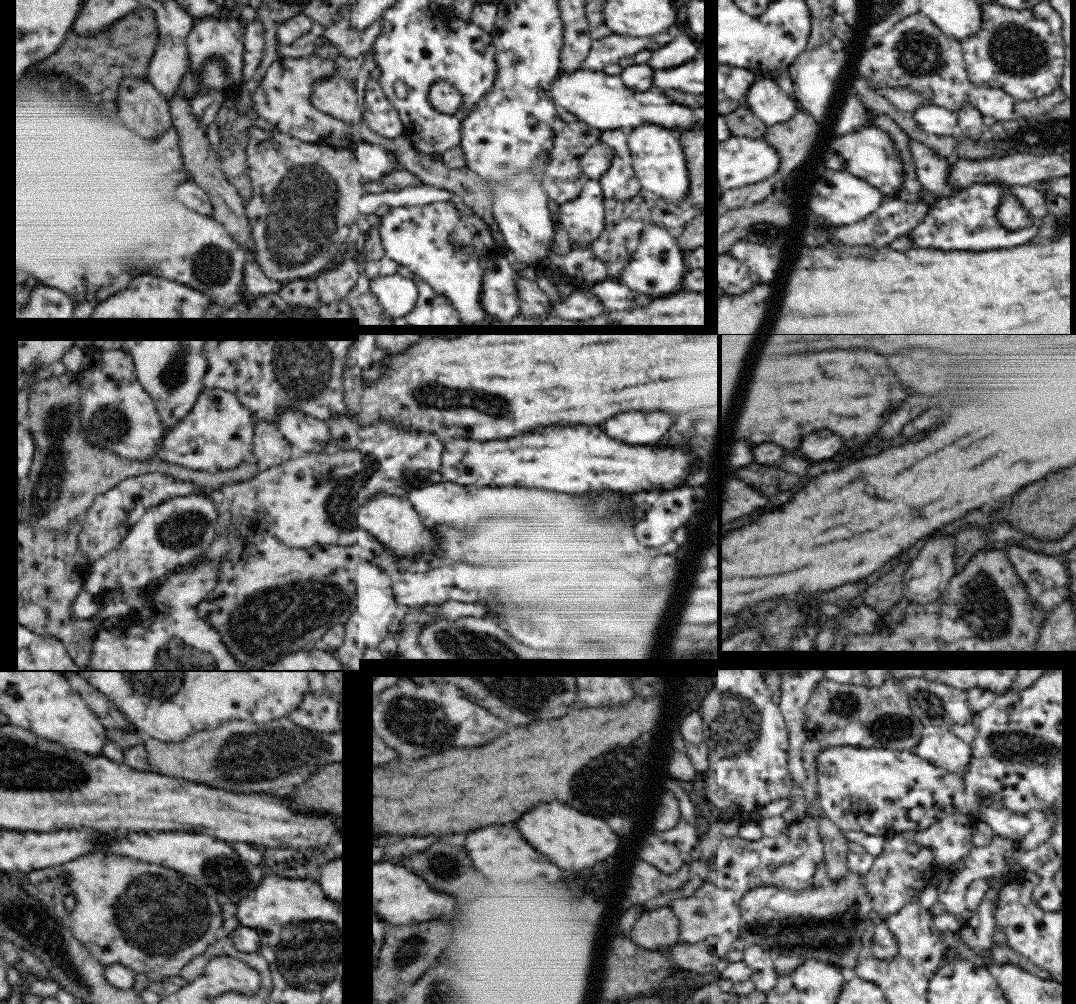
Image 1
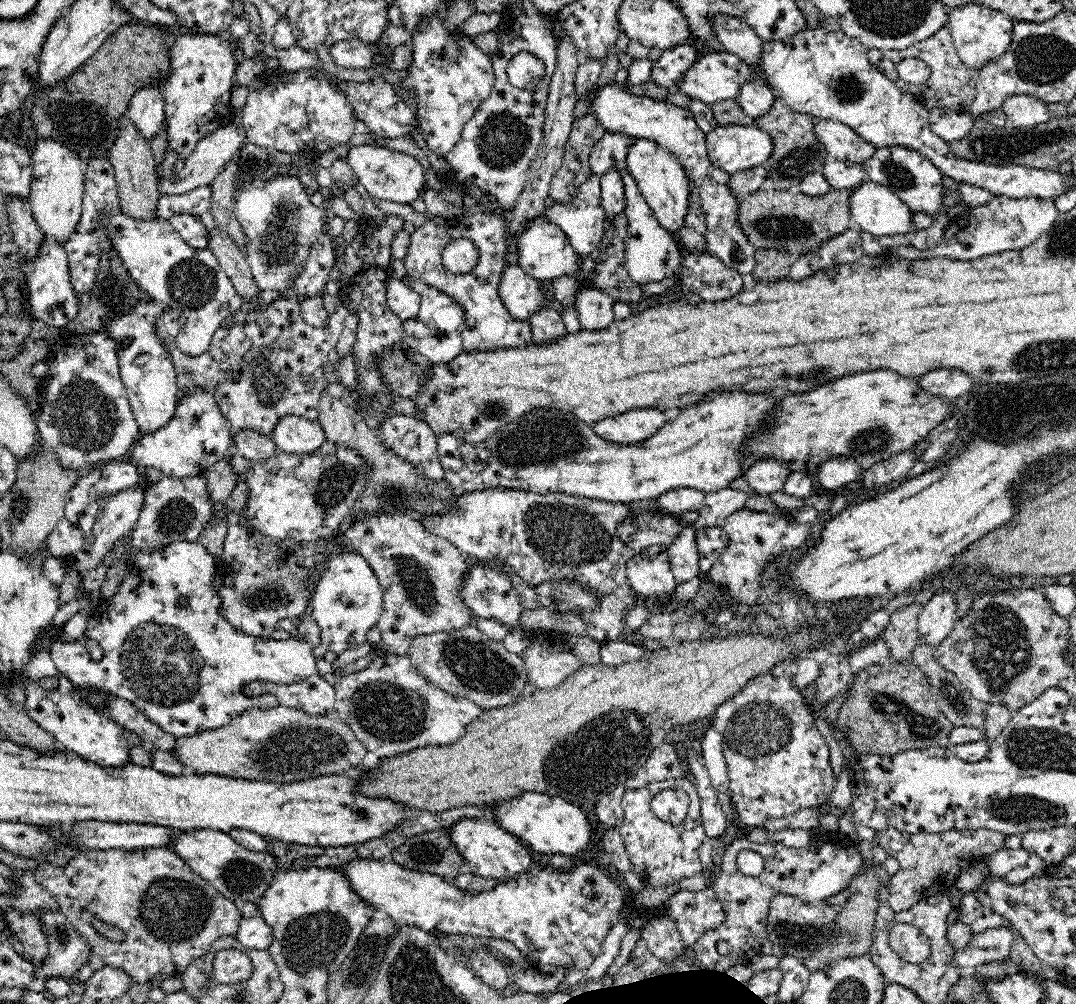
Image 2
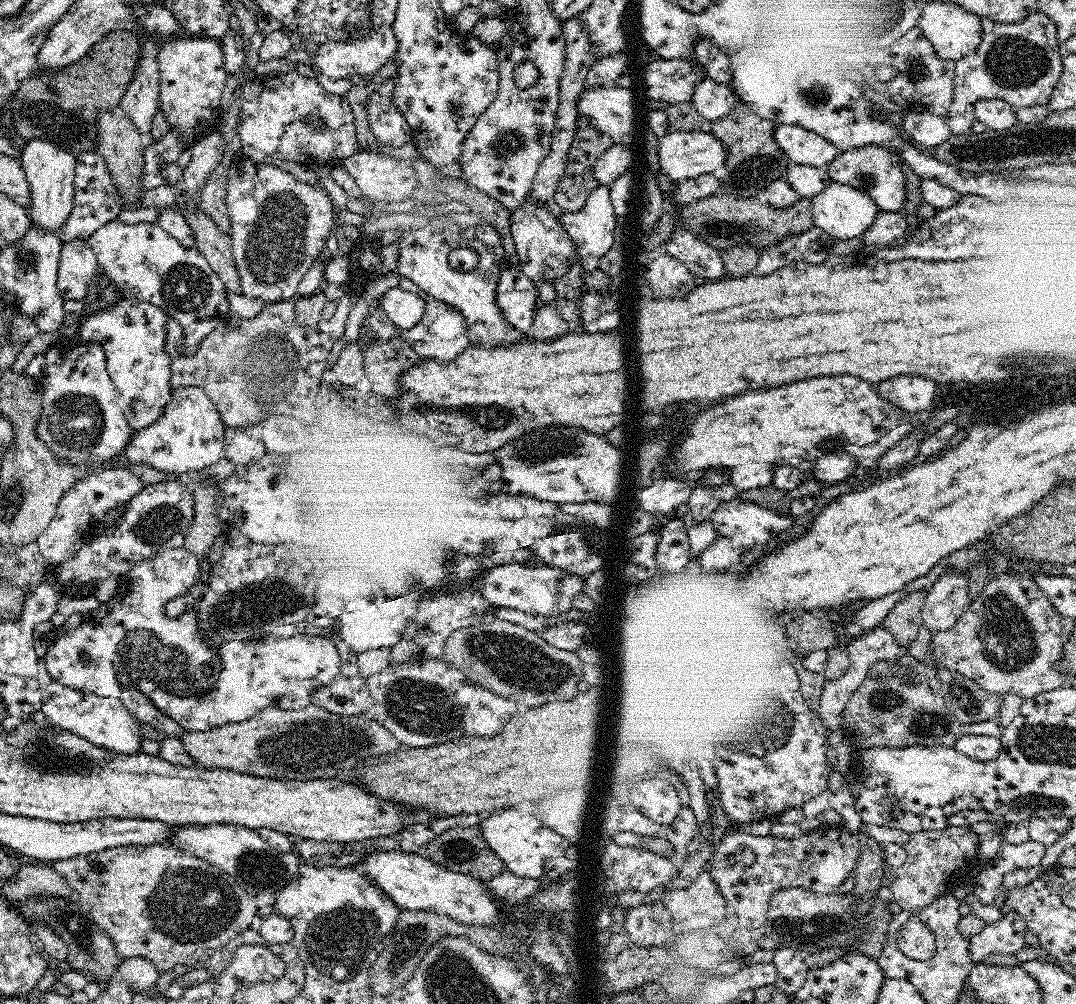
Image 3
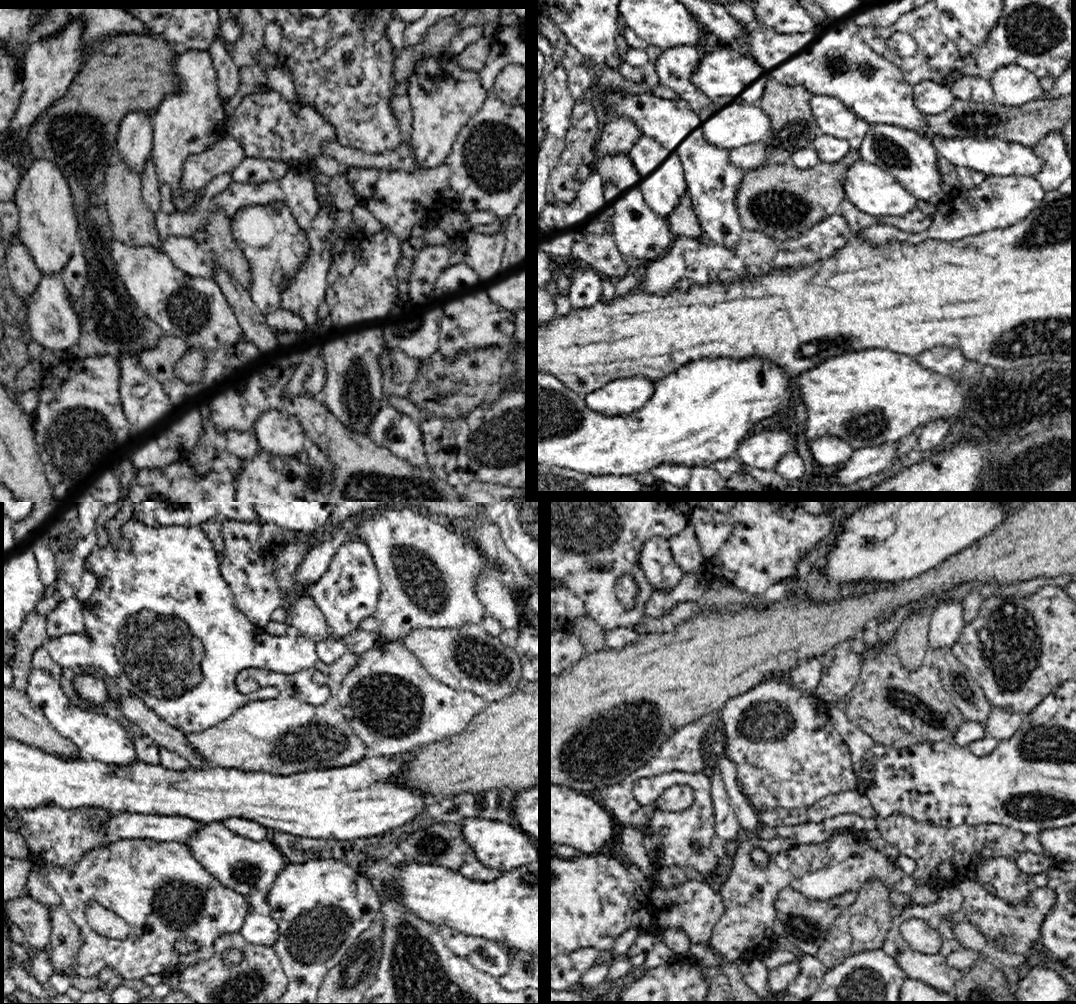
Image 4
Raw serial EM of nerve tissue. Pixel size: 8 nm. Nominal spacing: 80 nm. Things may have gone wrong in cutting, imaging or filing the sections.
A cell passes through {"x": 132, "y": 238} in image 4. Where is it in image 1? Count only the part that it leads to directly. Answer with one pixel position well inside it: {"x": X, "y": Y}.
{"x": 140, "y": 106}

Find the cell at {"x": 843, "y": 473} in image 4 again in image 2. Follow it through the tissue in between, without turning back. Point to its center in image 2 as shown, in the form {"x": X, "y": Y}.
{"x": 898, "y": 466}

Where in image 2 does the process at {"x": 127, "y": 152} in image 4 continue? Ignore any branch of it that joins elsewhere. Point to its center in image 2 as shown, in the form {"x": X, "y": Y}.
{"x": 146, "y": 109}

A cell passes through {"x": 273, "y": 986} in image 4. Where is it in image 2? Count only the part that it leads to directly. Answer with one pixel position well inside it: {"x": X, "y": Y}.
{"x": 227, "y": 1002}

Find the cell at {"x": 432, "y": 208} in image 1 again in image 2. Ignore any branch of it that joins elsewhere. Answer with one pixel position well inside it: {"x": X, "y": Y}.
{"x": 488, "y": 326}

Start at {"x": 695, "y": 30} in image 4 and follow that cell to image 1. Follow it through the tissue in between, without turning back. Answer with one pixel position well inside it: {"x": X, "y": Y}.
{"x": 644, "y": 10}

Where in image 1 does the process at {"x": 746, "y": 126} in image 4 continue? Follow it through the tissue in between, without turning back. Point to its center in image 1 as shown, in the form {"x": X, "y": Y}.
{"x": 741, "y": 161}

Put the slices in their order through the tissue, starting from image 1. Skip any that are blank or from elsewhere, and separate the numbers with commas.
1, 3, 2, 4

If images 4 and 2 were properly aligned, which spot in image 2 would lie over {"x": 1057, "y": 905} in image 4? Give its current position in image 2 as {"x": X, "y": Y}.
{"x": 1045, "y": 909}

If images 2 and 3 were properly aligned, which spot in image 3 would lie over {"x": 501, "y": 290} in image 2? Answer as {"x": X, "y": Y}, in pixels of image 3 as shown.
{"x": 506, "y": 296}

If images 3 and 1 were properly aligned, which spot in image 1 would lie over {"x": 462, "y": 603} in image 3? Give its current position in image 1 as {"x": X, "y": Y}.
{"x": 441, "y": 600}

